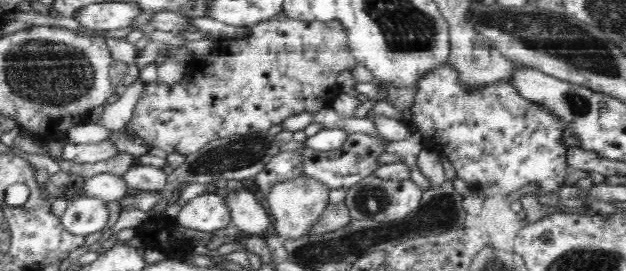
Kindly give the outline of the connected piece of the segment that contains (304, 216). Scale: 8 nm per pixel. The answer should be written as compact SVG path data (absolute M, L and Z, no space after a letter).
M302 172L294 177L276 180L268 187L266 202L270 213L275 218L273 232L278 236L288 236L290 239L304 237L304 233L312 224L318 222L318 218L326 211L330 204L330 192L332 188L314 176Z

